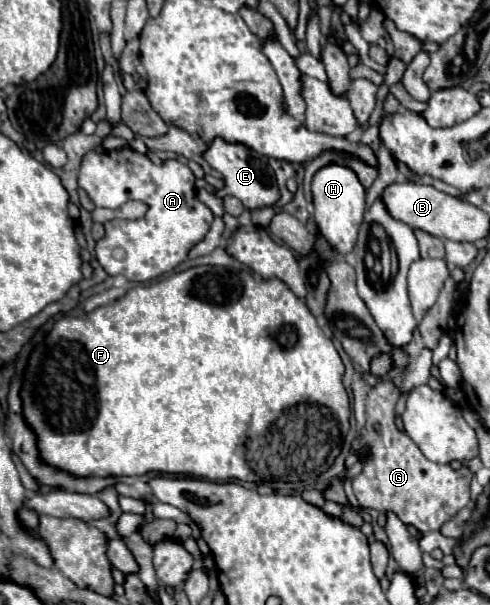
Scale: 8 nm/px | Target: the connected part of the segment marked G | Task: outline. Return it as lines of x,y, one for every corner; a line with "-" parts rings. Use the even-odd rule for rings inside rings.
383,378
377,386
369,390
365,416
367,426
361,436
355,438
353,448
369,446
371,458
363,466
363,472
353,478
353,494
357,496
359,504
365,508
375,508
379,512
393,510
401,522
407,526
415,526
419,532
433,532
441,530
441,526
451,520
461,508
471,502
470,482
473,473
469,468
451,468
449,464
435,464
419,452
419,448
411,442
411,438
397,430
395,426
395,404
401,392
397,386
-
375,424
379,424
379,432
375,434

